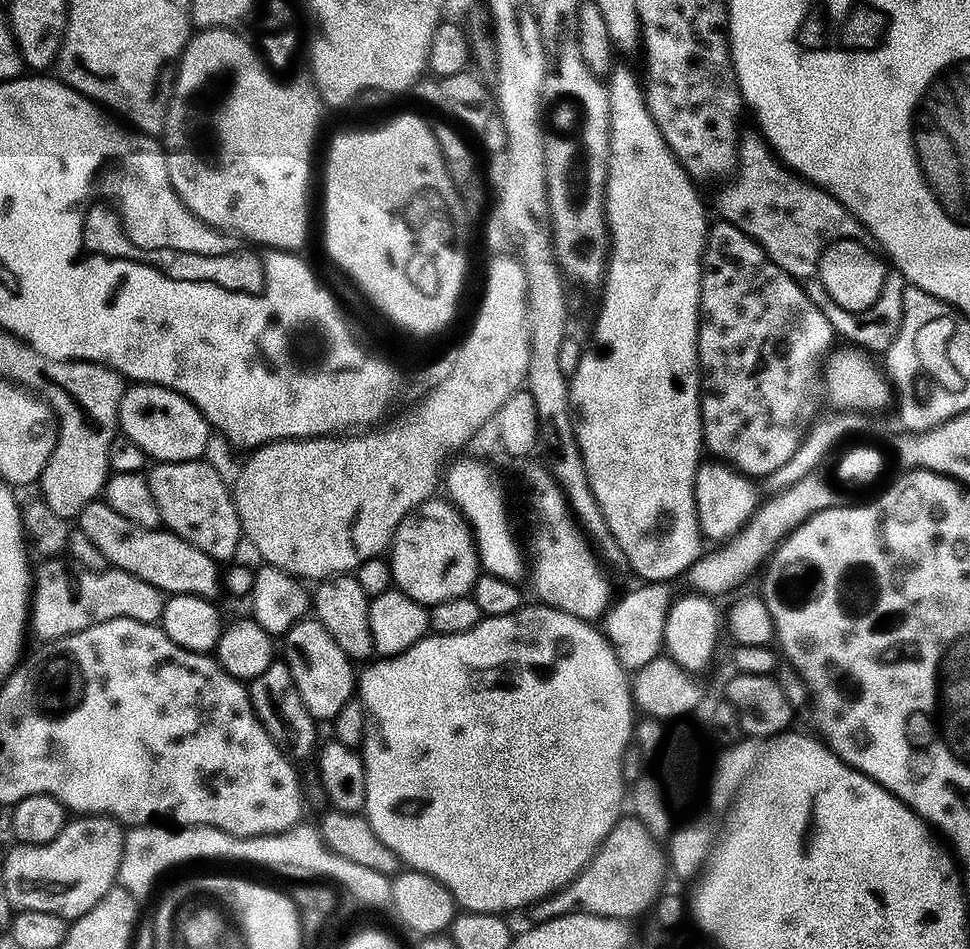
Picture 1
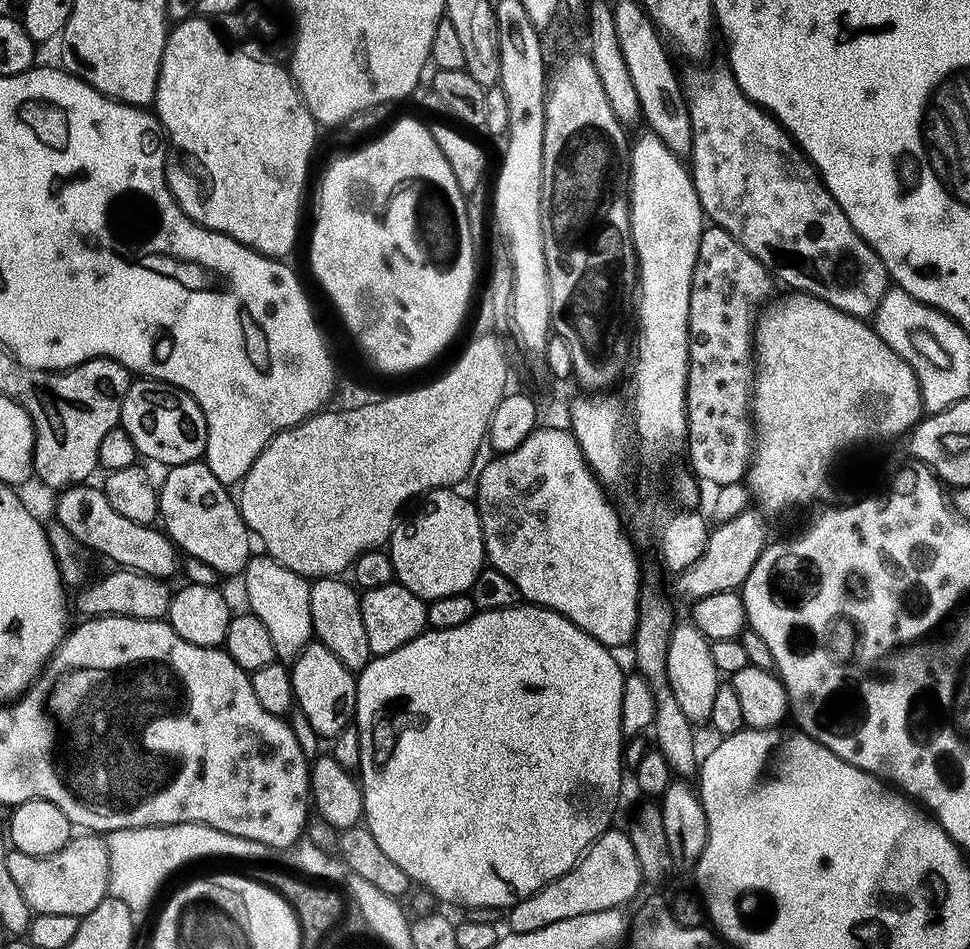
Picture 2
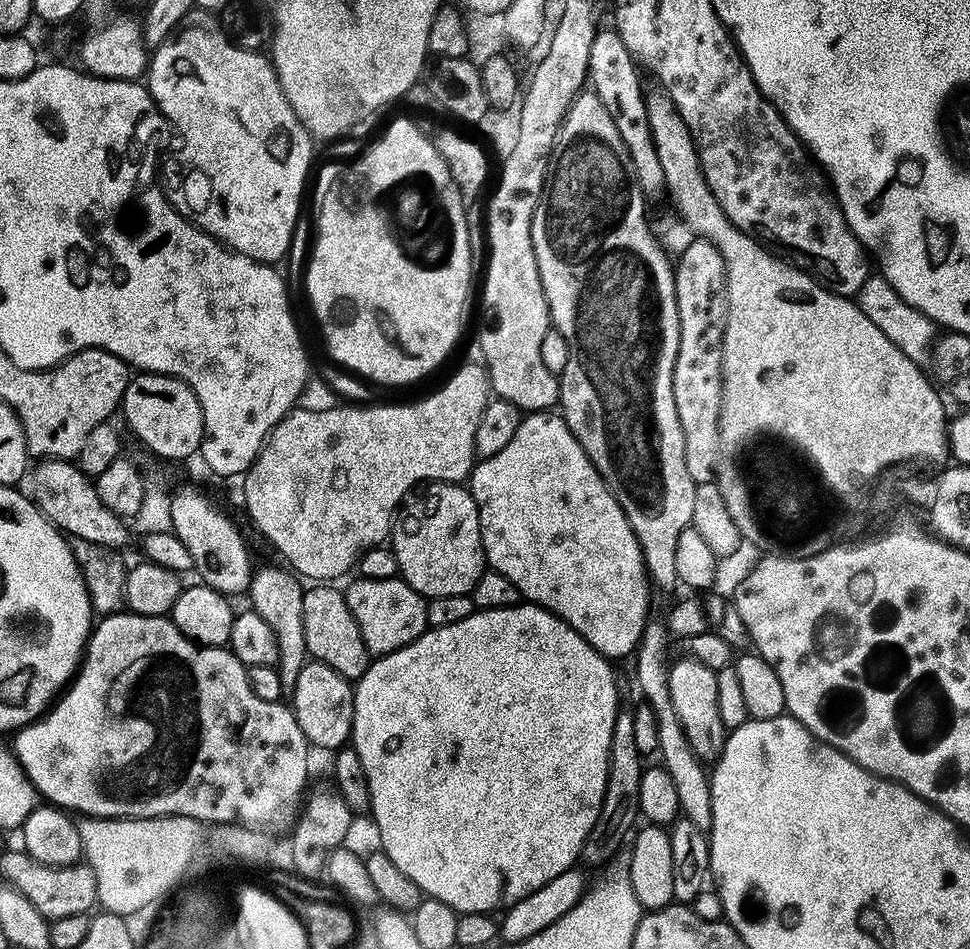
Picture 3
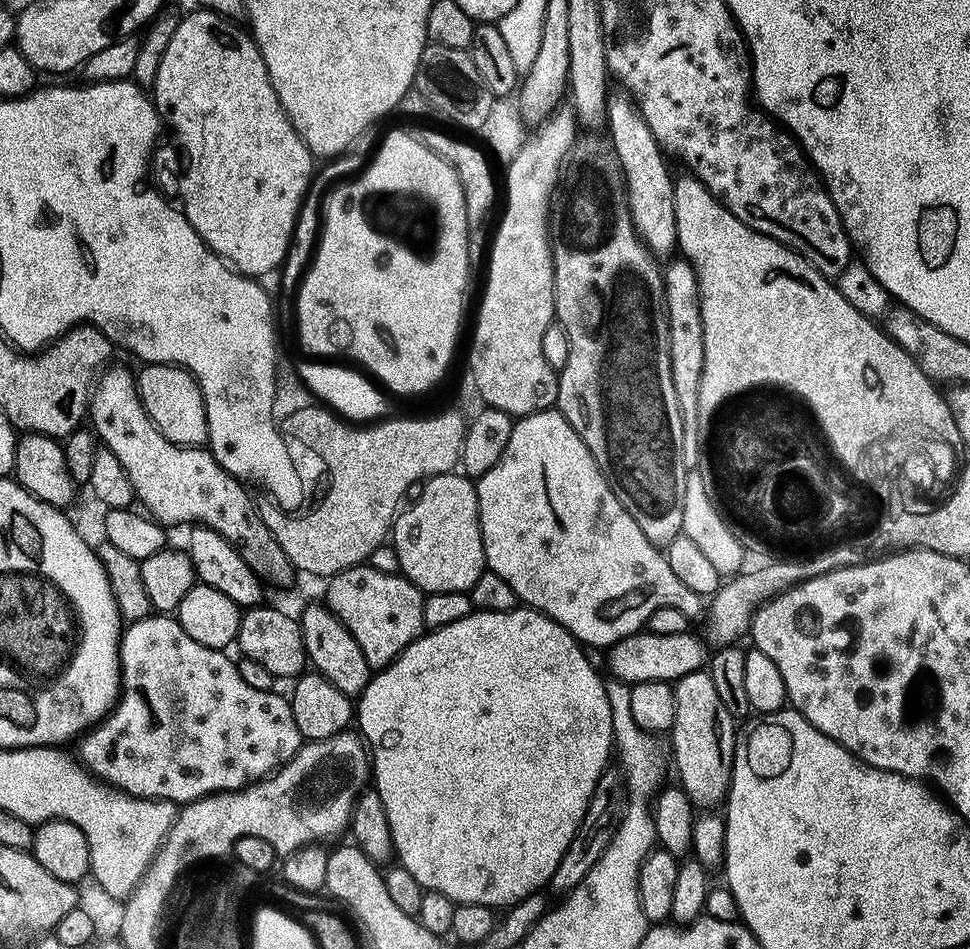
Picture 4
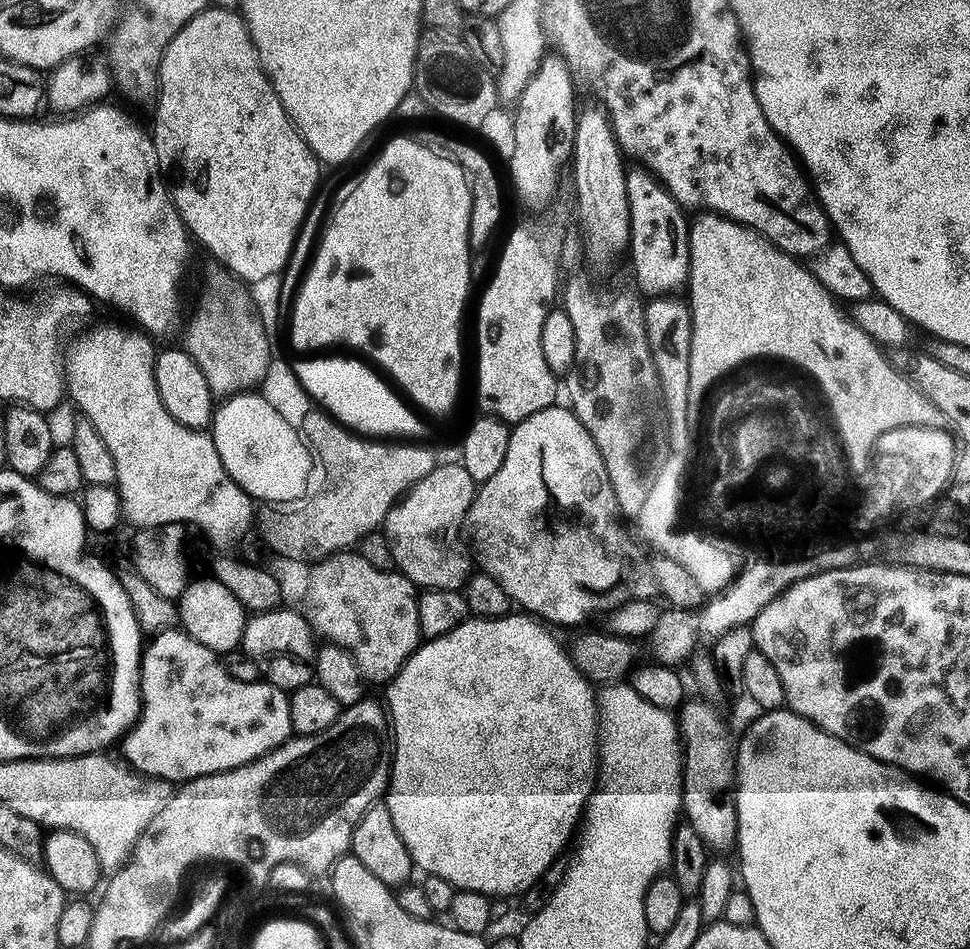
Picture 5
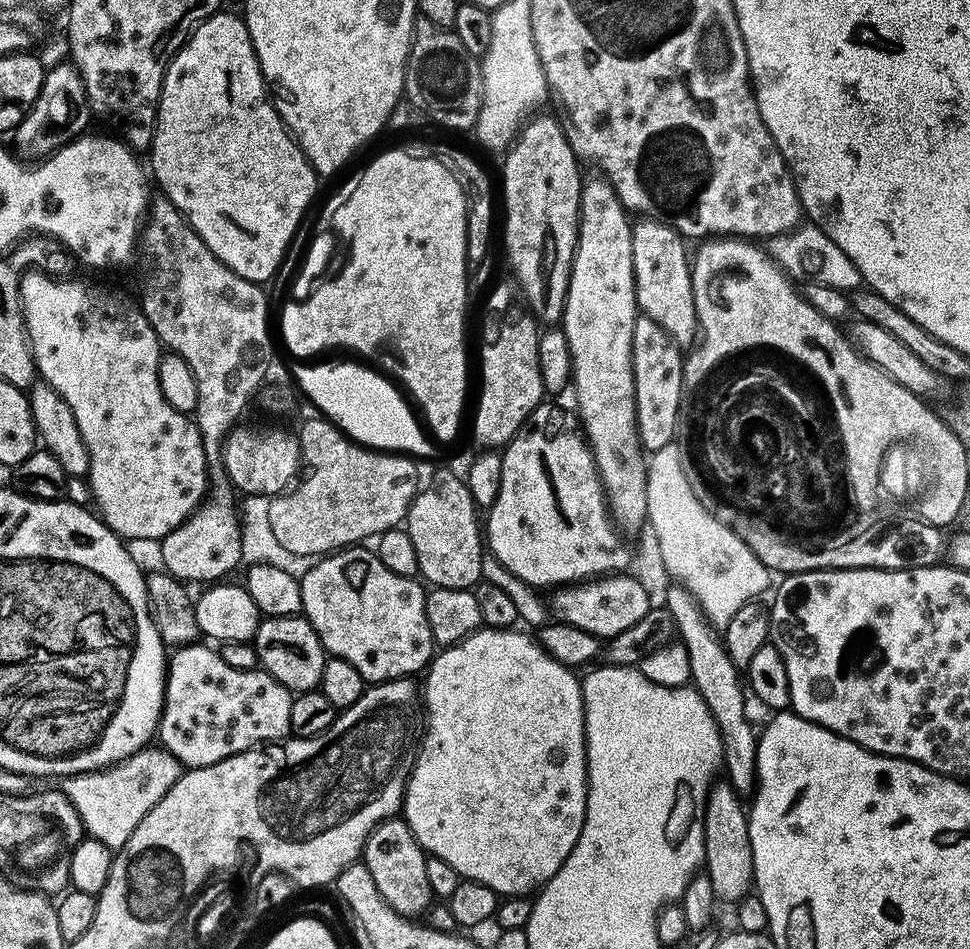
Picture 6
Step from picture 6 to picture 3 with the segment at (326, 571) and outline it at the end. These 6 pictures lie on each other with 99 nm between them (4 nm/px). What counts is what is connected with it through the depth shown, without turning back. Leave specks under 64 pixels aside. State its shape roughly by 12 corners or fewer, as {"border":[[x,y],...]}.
{"border":[[405,580],[343,589],[369,657],[413,644],[428,606]]}

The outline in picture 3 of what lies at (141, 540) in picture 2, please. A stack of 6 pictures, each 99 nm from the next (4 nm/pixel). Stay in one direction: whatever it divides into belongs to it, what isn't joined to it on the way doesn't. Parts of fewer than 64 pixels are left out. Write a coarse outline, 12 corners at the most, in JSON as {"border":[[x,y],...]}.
{"border":[[71,460],[31,473],[34,503],[69,537],[123,549],[130,528]]}

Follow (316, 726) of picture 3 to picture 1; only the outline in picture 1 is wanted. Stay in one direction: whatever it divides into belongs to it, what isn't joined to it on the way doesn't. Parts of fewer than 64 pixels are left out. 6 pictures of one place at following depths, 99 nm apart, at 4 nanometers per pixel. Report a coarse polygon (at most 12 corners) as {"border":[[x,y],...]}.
{"border":[[303,618],[282,659],[317,722],[353,699],[358,672],[326,626]]}

